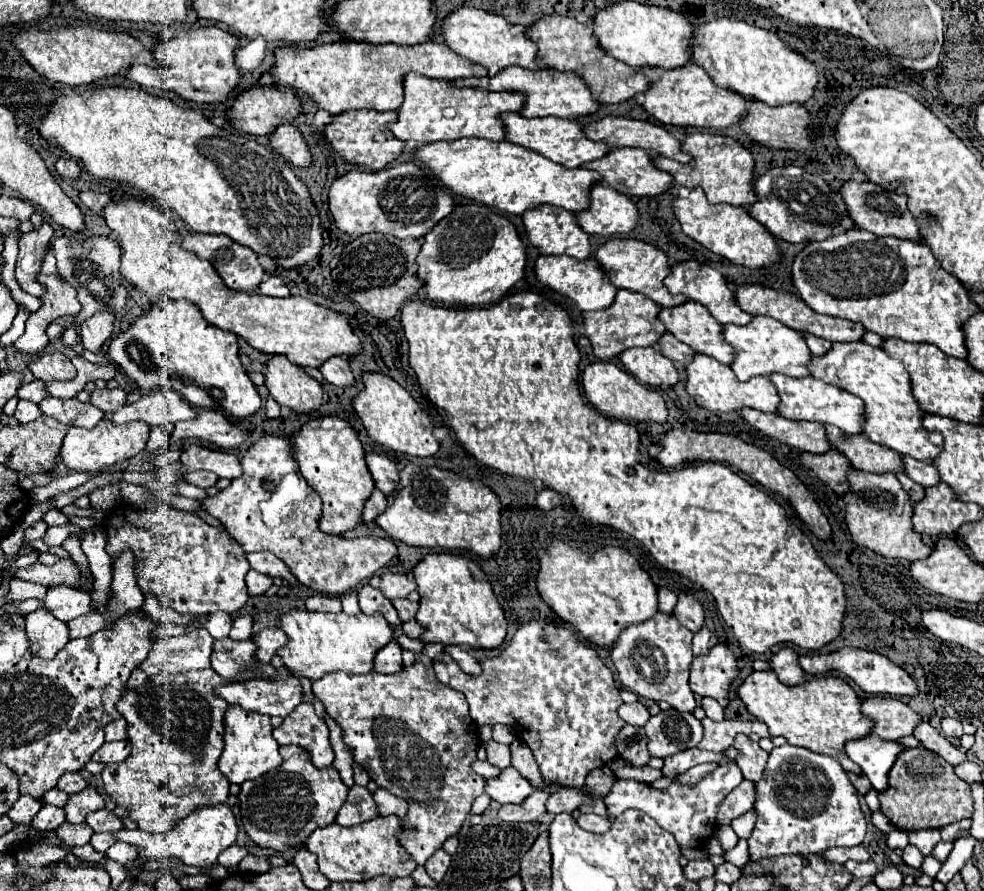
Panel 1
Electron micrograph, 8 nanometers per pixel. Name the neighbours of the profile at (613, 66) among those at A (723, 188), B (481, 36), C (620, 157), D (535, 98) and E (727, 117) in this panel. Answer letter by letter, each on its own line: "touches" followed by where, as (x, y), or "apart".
A: apart
B: touches (536, 48)
C: apart
D: touches (580, 77)
E: touches (646, 79)

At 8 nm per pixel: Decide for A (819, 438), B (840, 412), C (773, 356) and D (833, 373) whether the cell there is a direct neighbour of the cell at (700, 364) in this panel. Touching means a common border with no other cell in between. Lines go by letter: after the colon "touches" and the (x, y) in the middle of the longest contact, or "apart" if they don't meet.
A: touches (756, 409)
B: touches (776, 391)
C: touches (747, 379)
D: apart

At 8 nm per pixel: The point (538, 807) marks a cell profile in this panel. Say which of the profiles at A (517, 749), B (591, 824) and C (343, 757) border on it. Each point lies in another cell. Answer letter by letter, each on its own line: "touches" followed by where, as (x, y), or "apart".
A: touches (543, 790)
B: apart
C: apart

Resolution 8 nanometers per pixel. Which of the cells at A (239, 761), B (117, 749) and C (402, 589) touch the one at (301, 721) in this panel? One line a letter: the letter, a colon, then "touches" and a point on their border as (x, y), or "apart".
A: touches (274, 738)
B: apart
C: apart

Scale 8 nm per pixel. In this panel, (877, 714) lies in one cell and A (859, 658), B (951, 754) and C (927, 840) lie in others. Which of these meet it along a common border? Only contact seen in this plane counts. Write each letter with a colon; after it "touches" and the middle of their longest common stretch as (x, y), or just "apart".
A: touches (889, 694)
B: touches (914, 727)
C: apart

